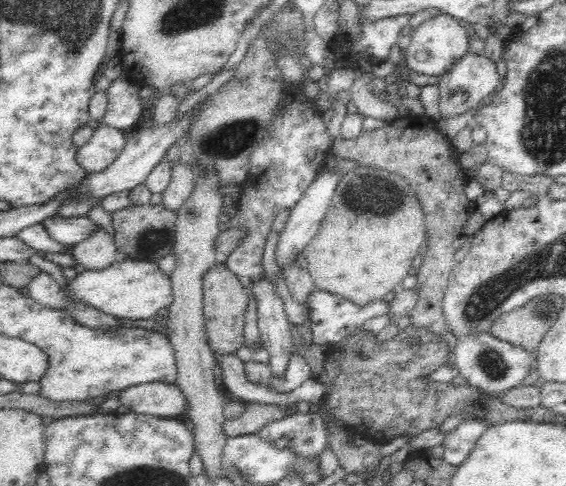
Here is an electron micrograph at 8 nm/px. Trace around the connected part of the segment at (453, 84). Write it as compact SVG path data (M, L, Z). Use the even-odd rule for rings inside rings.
M469 50L446 72L440 75L438 87L440 99L438 102L442 118L453 118L468 110L475 109L481 103L484 104L491 94L497 90L503 80L499 77L495 63L482 55L478 56Z

